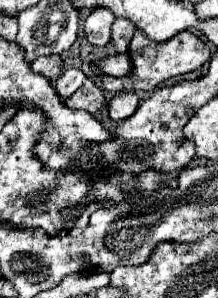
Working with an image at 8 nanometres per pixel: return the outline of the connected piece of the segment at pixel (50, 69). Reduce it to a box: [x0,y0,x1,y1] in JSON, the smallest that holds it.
[31,55,63,75]

